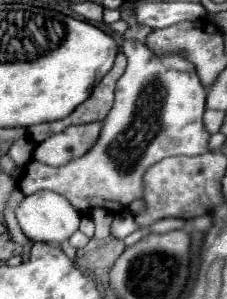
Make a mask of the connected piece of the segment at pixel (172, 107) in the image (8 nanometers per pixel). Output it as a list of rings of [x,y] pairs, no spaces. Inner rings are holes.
[[[124,39],[122,53],[128,57],[128,67],[116,83],[114,107],[108,113],[94,147],[62,167],[30,161],[18,181],[24,195],[54,191],[66,197],[80,215],[86,215],[96,207],[120,213],[132,201],[144,197],[144,175],[148,167],[166,157],[194,157],[210,151],[210,133],[202,121],[206,111],[206,89],[194,67],[182,57],[160,59],[136,39]]]

